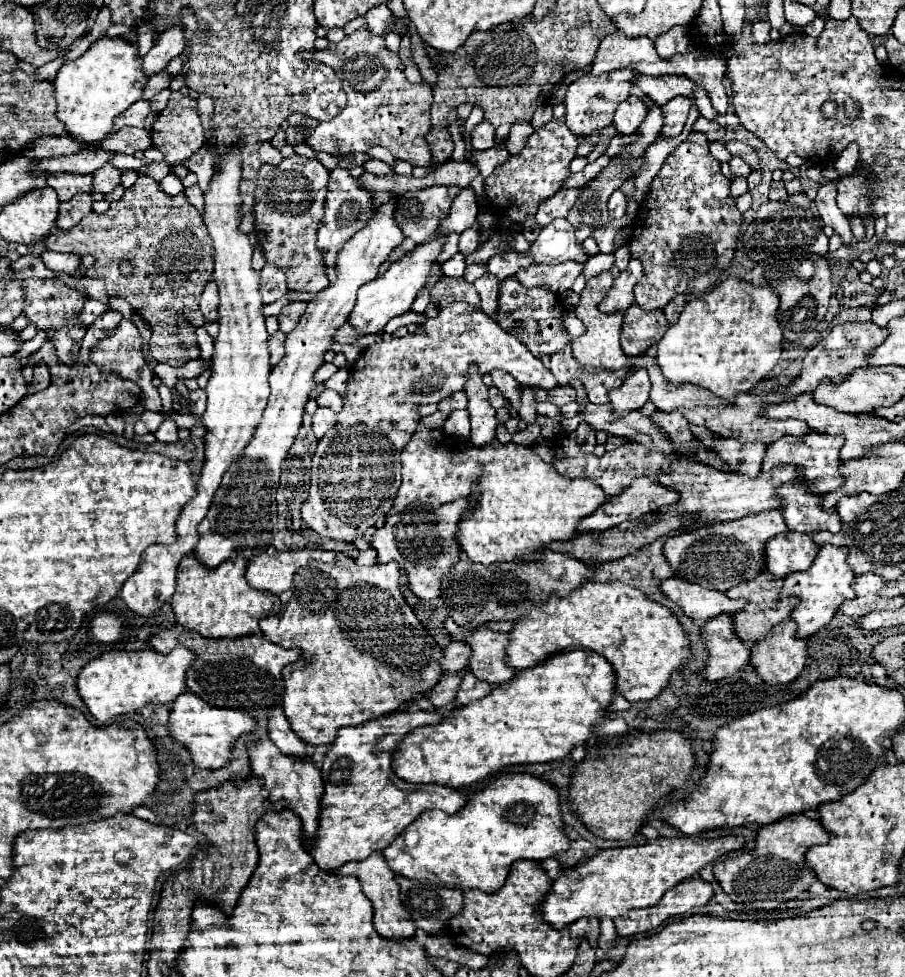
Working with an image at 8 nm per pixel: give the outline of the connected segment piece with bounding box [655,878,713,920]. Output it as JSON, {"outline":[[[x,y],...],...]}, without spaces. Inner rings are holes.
{"outline":[[[689,878],[669,892],[663,894],[661,904],[655,906],[655,910],[661,914],[661,920],[677,914],[685,914],[691,908],[701,908],[713,898],[713,888],[709,882],[701,878]],[[667,914],[667,916],[665,916]]]}

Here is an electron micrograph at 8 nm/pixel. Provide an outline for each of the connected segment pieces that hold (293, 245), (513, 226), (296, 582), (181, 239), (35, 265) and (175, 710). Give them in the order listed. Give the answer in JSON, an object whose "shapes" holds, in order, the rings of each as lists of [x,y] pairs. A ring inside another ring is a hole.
{"shapes":[[[[299,154],[283,158],[281,164],[263,164],[255,188],[255,232],[269,264],[279,266],[287,276],[289,290],[319,292],[329,286],[323,254],[317,248],[317,228],[325,214],[329,170],[319,162]]],[[[555,118],[547,126],[537,128],[529,136],[525,148],[517,156],[511,156],[507,164],[497,168],[497,172],[485,180],[487,204],[495,208],[499,216],[495,226],[507,228],[511,232],[521,230],[527,214],[535,214],[537,206],[547,196],[553,196],[559,190],[559,184],[569,176],[569,164],[575,158],[575,148],[579,142],[581,138],[575,136],[567,124],[563,124],[563,118]]],[[[283,550],[283,552],[275,552],[275,556],[269,554],[257,554],[249,560],[247,570],[245,570],[245,580],[257,588],[257,590],[267,590],[279,596],[281,600],[281,614],[268,616],[260,622],[260,628],[265,634],[267,640],[283,646],[283,648],[299,648],[303,650],[303,658],[295,664],[288,665],[282,670],[283,680],[285,680],[285,696],[283,696],[283,712],[291,724],[291,728],[295,730],[295,734],[311,744],[311,746],[331,746],[337,730],[343,726],[357,726],[365,720],[373,720],[373,718],[381,718],[381,716],[389,716],[393,712],[399,712],[401,706],[411,706],[415,696],[431,692],[435,688],[435,684],[439,682],[439,678],[445,674],[441,668],[441,658],[443,658],[443,650],[441,646],[433,640],[433,636],[429,634],[429,630],[419,622],[419,618],[415,616],[413,608],[407,604],[405,596],[401,594],[401,578],[403,578],[403,570],[399,568],[399,564],[389,562],[389,564],[373,564],[373,566],[357,566],[357,562],[353,558],[349,558],[343,552],[327,552],[327,550]]],[[[139,176],[139,180],[127,188],[119,200],[111,202],[107,212],[93,212],[71,230],[53,228],[45,240],[45,250],[71,252],[79,256],[91,254],[95,264],[87,270],[87,278],[105,280],[109,296],[127,300],[131,308],[143,316],[153,330],[151,344],[179,344],[175,330],[175,316],[179,312],[183,312],[195,326],[205,324],[203,314],[199,312],[199,296],[205,288],[205,280],[201,274],[193,272],[193,258],[213,258],[213,246],[201,214],[193,204],[189,204],[185,192],[169,196],[161,190],[159,182]],[[123,260],[131,262],[131,274],[121,272]],[[155,296],[159,296],[159,300],[155,300]]],[[[27,254],[21,256],[17,262],[13,262],[13,268],[21,274],[25,280],[25,308],[23,314],[27,314],[29,322],[37,328],[45,328],[49,332],[49,338],[53,340],[57,348],[57,358],[63,364],[73,364],[77,360],[77,352],[81,348],[81,338],[85,334],[85,326],[77,322],[77,314],[83,308],[83,298],[87,298],[85,290],[73,290],[59,280],[53,280],[55,272],[45,268],[39,254]]],[[[185,692],[177,698],[175,706],[171,706],[171,716],[169,716],[169,734],[179,740],[185,748],[191,750],[193,762],[199,768],[209,768],[217,770],[229,764],[233,746],[239,738],[247,738],[257,730],[257,720],[249,716],[247,712],[239,710],[229,710],[229,708],[215,708],[203,702],[199,696],[193,692]]]]}

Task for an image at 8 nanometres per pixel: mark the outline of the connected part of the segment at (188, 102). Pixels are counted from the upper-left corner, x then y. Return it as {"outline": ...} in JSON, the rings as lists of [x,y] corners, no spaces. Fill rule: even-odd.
{"outline":[[[171,92],[171,100],[159,112],[159,118],[153,124],[151,136],[153,136],[153,146],[157,150],[161,150],[163,158],[169,166],[175,166],[175,164],[187,160],[191,154],[195,154],[205,144],[205,132],[201,126],[197,102],[191,96],[183,96],[181,92]]]}

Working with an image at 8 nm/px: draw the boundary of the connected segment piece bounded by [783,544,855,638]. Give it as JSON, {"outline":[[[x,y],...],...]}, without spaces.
{"outline":[[[831,544],[821,546],[821,550],[809,570],[793,572],[785,578],[783,594],[801,598],[801,604],[791,612],[791,618],[797,620],[797,636],[799,638],[807,638],[807,636],[815,634],[819,628],[827,626],[829,620],[839,610],[839,606],[845,600],[855,598],[855,592],[851,588],[853,580],[855,580],[855,574],[851,572],[851,568],[847,564],[847,548],[845,546],[831,546]]]}

